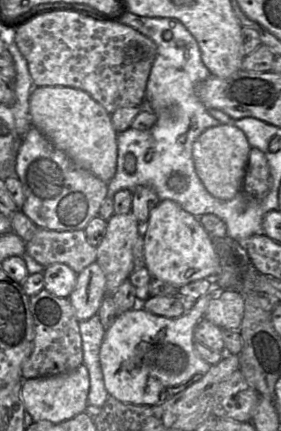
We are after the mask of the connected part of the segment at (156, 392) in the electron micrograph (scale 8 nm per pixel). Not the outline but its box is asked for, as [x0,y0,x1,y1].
[99,286,224,405]

